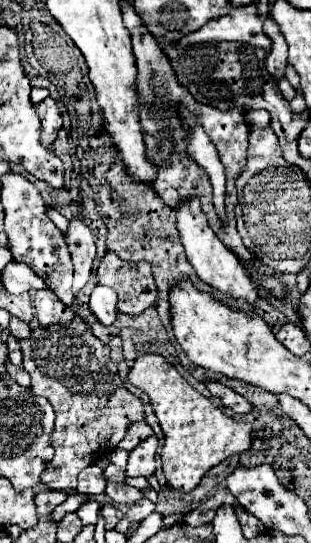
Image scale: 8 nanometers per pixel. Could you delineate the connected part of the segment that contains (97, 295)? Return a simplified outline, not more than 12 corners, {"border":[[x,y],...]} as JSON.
{"border":[[95,286],[89,308],[101,324],[115,322],[115,290]]}

